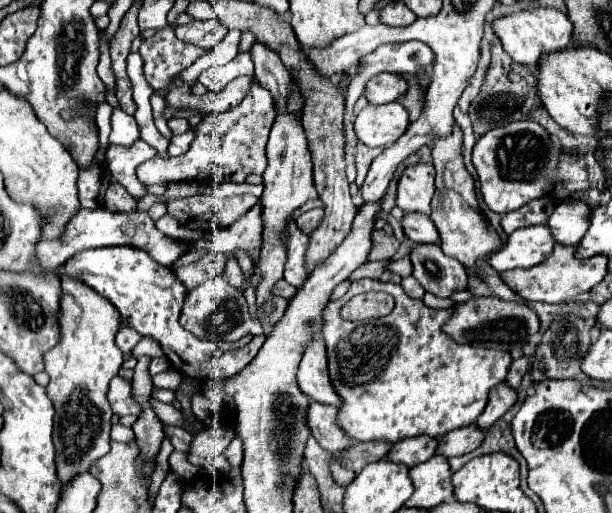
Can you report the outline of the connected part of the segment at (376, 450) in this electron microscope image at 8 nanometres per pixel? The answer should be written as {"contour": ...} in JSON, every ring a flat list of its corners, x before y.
{"contour":[[369,441,369,443,353,443,347,451,341,451,331,461,333,477,339,485,349,485,365,465,381,461,391,451,389,441]]}

